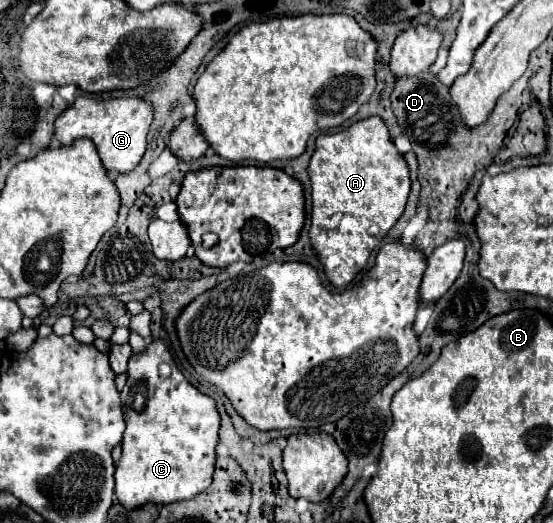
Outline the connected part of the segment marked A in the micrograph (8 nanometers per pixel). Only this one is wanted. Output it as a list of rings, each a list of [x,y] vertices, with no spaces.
[[[370,116],[350,124],[336,134],[316,138],[316,150],[308,166],[312,180],[312,226],[310,240],[324,264],[330,282],[336,288],[348,286],[360,274],[370,258],[370,252],[382,242],[388,230],[402,216],[410,194],[410,168],[404,156],[396,150],[390,132],[380,116]]]

